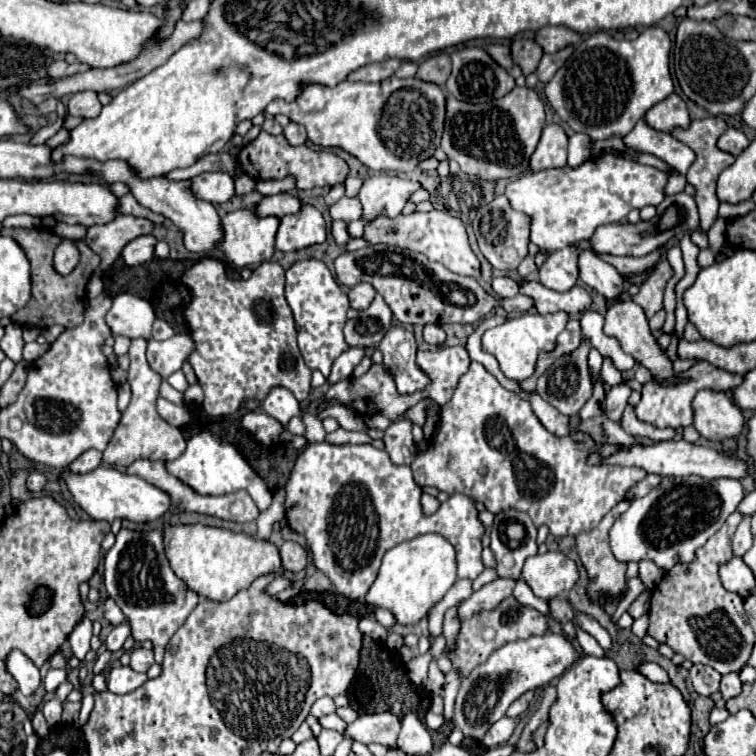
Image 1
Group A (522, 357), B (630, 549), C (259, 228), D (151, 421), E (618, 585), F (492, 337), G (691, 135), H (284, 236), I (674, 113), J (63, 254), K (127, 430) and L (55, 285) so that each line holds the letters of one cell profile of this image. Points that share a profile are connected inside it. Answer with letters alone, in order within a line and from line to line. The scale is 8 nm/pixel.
A F
B
C
D K
E
G
H
I
J
L

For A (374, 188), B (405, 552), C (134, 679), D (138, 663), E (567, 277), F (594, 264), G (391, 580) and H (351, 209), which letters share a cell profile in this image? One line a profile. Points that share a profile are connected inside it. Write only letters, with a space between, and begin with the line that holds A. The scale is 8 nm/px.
A
B G
C
D
E
F
H

